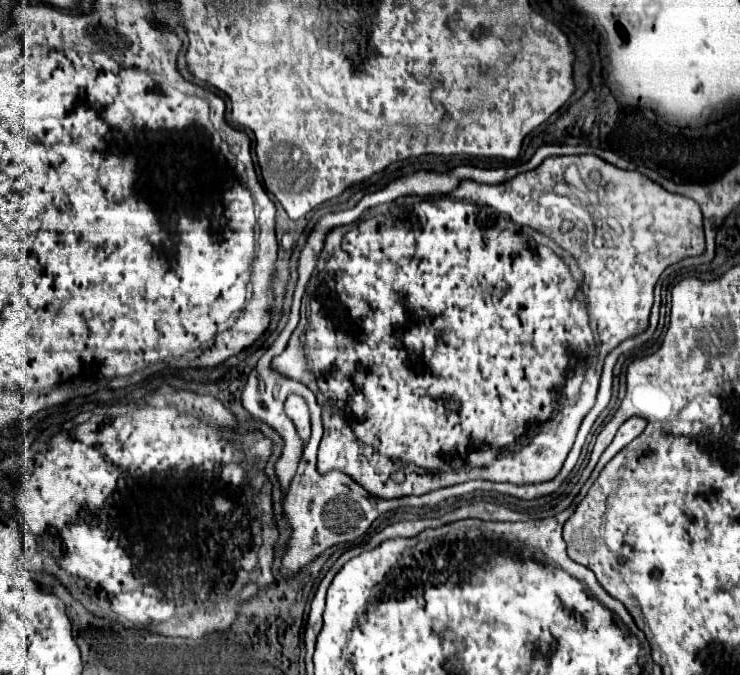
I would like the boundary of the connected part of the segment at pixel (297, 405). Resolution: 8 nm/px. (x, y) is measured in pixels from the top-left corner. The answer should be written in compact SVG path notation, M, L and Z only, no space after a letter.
M290 394L290 396L286 398L284 410L286 410L288 418L296 424L296 430L298 430L300 438L302 438L304 442L308 442L308 438L310 438L310 410L308 410L306 402L302 400L302 396Z

